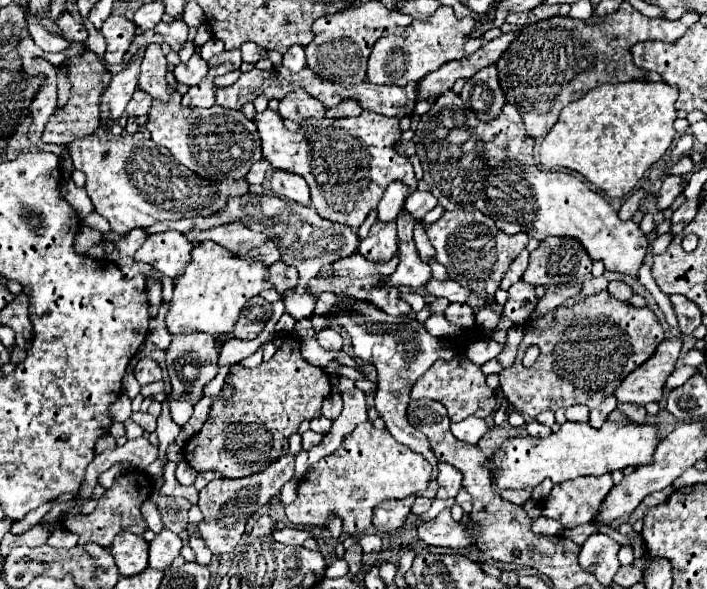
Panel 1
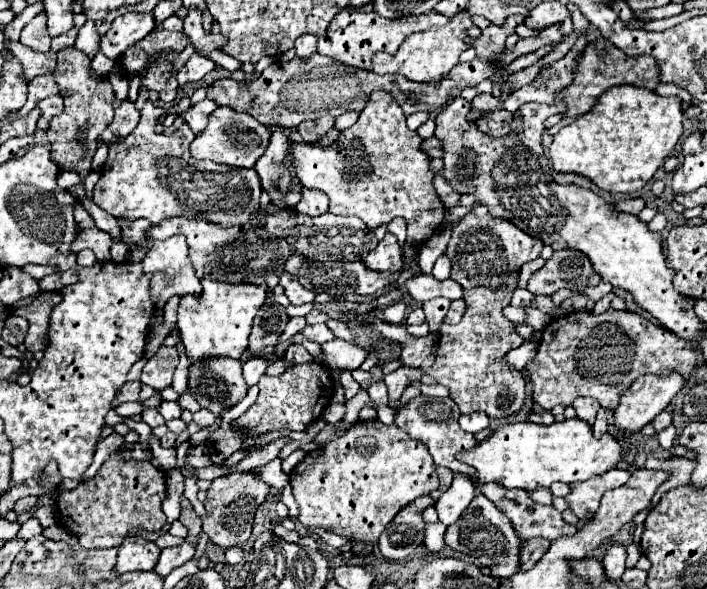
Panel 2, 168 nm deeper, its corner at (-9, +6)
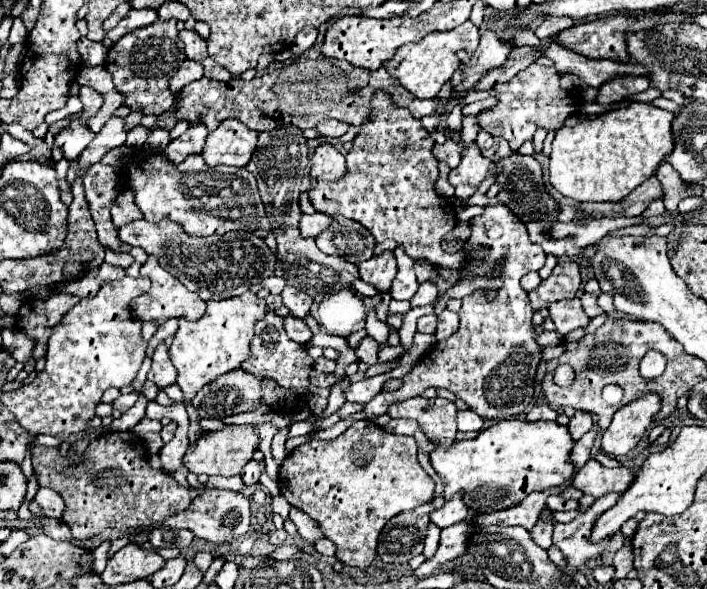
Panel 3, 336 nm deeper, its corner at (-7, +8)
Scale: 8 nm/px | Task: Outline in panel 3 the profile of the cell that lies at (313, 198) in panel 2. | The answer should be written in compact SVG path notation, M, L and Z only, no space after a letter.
M314 212L314 214L302 214L300 220L300 234L304 238L316 238L320 236L324 230L328 230L328 226L332 224L332 218L322 214L322 212Z

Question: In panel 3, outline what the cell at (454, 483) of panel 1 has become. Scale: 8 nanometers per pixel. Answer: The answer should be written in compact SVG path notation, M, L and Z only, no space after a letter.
M454 494L440 510L434 510L430 514L430 522L434 522L438 528L448 528L460 520L468 518L468 508L462 502L462 496Z

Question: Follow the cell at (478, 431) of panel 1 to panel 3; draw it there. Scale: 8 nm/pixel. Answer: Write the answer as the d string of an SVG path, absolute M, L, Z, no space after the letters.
M464 410L458 412L458 430L460 432L480 432L484 428L484 420L472 412L472 410Z

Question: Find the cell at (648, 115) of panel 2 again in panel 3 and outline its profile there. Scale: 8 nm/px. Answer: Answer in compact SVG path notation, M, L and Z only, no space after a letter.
M630 102L628 108L600 114L592 120L578 122L576 126L564 126L556 132L550 154L550 184L566 198L576 202L622 202L636 186L648 180L660 162L672 152L672 124L674 114L656 108L646 102Z

